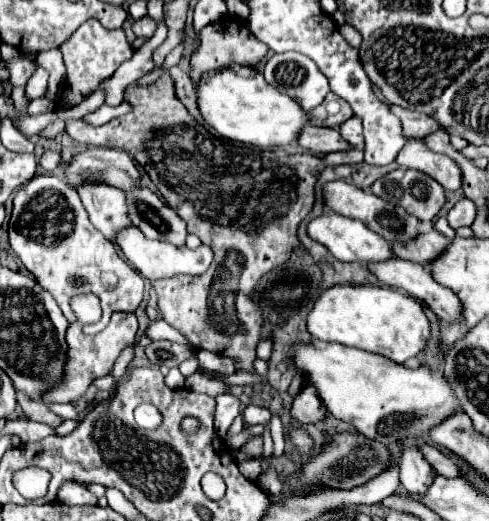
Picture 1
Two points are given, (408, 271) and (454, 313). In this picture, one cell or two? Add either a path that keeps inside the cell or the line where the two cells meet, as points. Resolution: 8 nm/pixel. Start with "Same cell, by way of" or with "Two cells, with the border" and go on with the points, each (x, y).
Same cell, by way of (449, 307)

